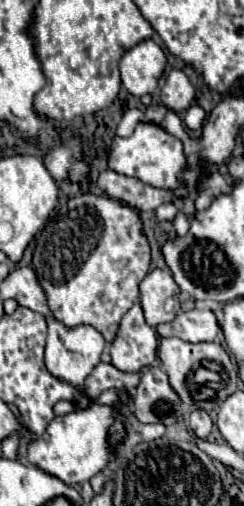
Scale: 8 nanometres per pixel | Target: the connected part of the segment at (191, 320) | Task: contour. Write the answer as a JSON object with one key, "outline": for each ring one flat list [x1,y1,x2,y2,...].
{"outline":[[195,308,189,312,179,312,173,322,157,326,157,332,163,338,177,336,187,342,213,342,221,332,221,326,213,310]]}

